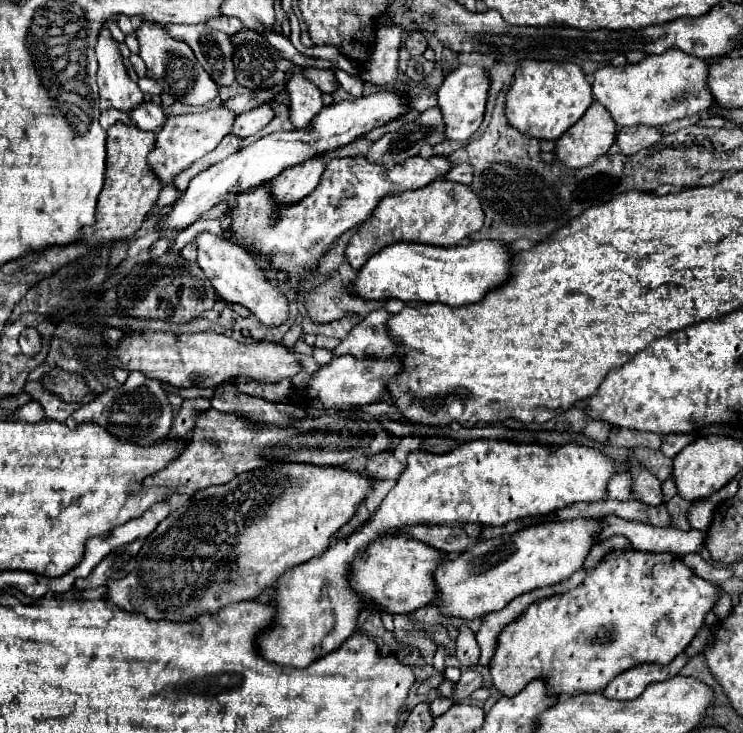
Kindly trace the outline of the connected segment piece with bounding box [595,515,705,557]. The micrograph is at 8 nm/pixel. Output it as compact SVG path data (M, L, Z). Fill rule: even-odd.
M615 515L603 517L603 529L597 535L595 543L609 539L611 535L625 535L633 549L647 551L647 553L663 553L669 551L677 557L695 553L705 543L705 533L689 529L679 531L675 527L653 527L647 523L625 521Z

